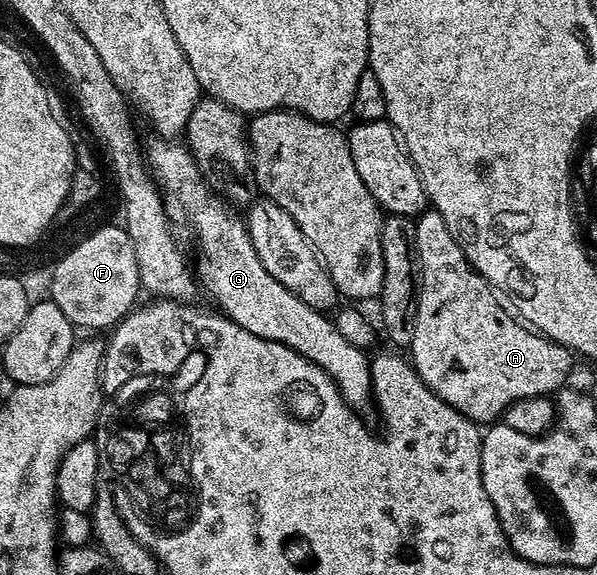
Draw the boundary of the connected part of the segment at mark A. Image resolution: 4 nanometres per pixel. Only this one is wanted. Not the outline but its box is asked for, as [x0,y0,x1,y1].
[411,210,574,426]

